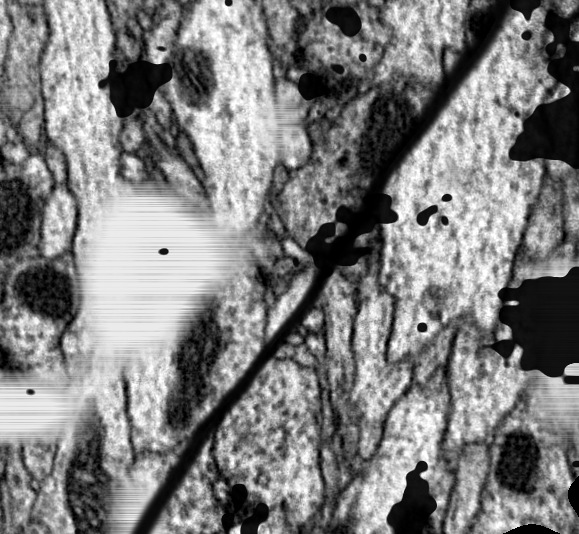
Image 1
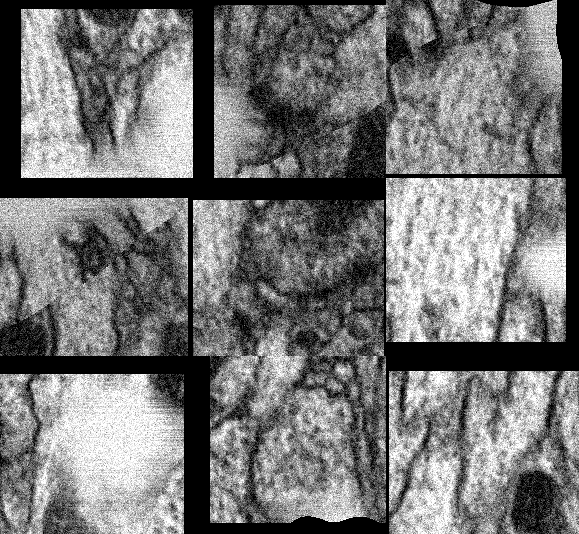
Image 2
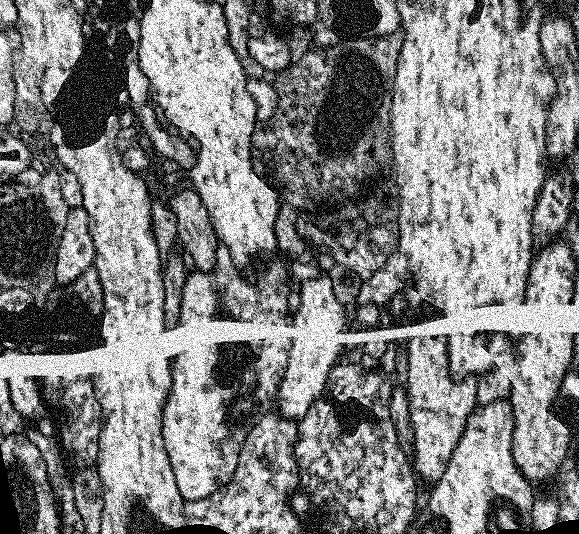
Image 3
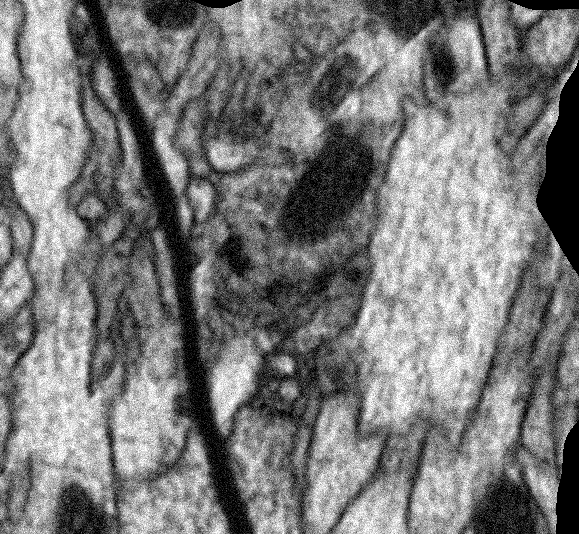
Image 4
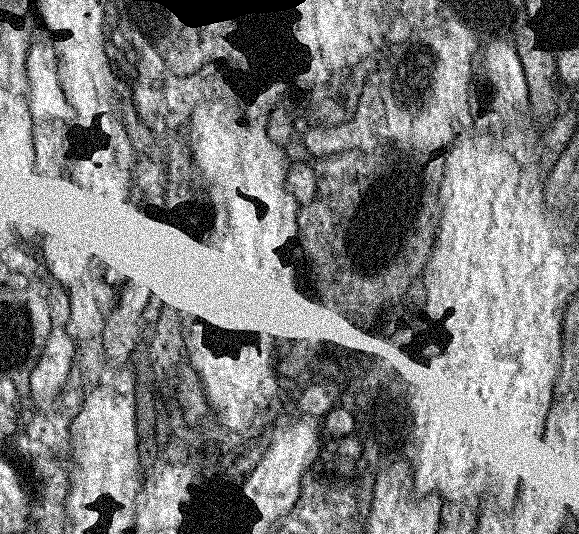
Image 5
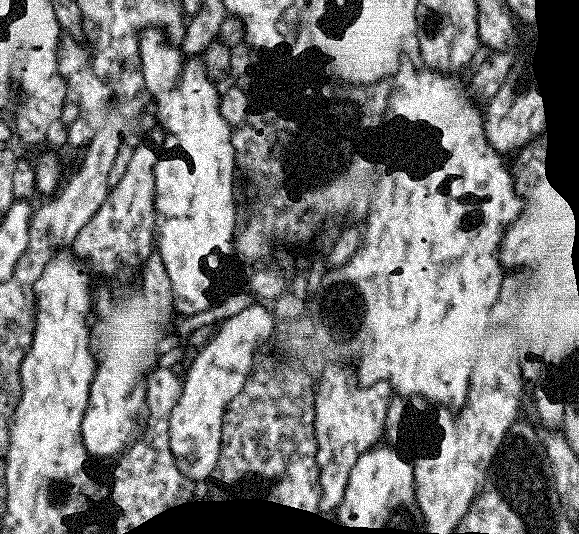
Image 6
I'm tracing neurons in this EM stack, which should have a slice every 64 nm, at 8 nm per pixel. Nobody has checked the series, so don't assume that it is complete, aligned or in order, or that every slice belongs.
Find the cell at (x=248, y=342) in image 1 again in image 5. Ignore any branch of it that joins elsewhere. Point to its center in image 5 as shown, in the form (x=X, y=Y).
(x=167, y=516)

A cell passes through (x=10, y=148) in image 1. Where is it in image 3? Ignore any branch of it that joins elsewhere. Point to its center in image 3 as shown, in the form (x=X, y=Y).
(x=30, y=178)

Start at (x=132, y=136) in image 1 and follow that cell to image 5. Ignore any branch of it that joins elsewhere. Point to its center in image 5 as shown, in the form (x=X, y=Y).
(x=98, y=265)

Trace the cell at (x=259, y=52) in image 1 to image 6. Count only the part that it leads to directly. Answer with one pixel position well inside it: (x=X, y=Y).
(x=195, y=208)

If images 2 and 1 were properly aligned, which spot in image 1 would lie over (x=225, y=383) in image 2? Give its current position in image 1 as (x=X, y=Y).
(x=225, y=370)

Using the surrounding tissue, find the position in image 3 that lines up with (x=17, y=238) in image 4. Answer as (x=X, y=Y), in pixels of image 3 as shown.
(x=71, y=202)

